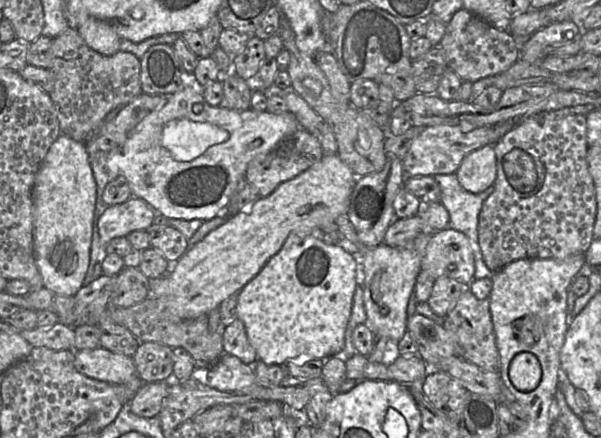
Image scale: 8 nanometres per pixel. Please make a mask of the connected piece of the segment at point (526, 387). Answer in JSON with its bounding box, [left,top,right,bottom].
[509,352,541,392]

